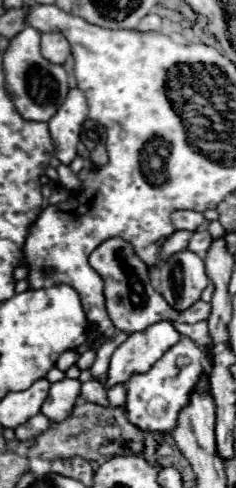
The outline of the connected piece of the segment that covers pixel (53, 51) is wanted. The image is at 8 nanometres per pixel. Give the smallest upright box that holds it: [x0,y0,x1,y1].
[42,33,70,65]

